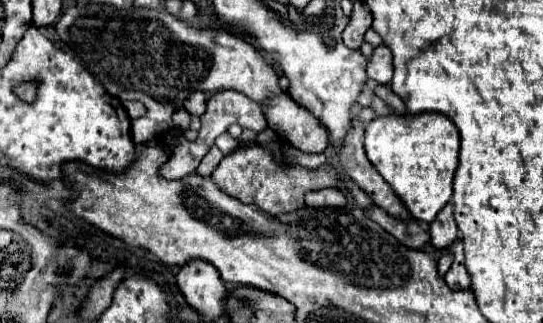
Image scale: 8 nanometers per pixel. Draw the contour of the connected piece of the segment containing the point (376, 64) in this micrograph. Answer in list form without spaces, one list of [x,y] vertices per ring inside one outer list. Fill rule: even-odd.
[[[385,45],[375,47],[375,51],[369,59],[369,65],[367,65],[367,75],[369,75],[369,79],[383,83],[383,85],[387,85],[391,81],[391,77],[393,77],[393,55]]]

